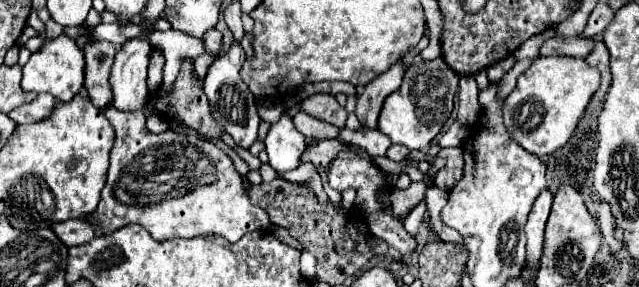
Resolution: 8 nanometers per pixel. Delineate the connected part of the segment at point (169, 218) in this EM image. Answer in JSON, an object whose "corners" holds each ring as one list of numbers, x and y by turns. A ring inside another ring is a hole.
{"corners":[[108,104,102,112,110,120,116,134,110,152,110,170,106,186,102,190,102,200,98,204,98,210,92,214,92,222,98,224,102,232,114,232,132,222,144,226,156,240,216,234,224,236,230,242,238,242,246,232,272,228,268,214,262,208,250,204,242,176,234,168,230,156,222,152,216,144,172,130,166,130,162,134,150,134,142,110,126,114,118,112,112,104]]}

